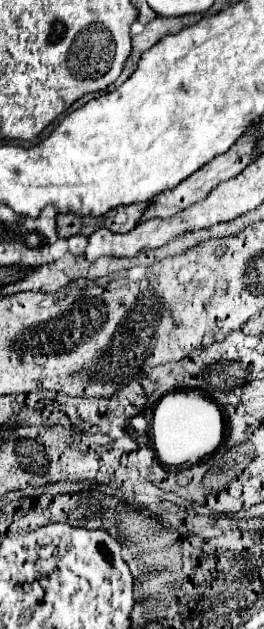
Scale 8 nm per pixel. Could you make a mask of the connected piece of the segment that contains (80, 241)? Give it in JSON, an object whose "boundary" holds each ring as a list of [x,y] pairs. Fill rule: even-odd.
{"boundary":[[[72,236],[68,240],[68,249],[72,254],[85,255],[85,248],[88,243],[88,238],[85,236]]]}

